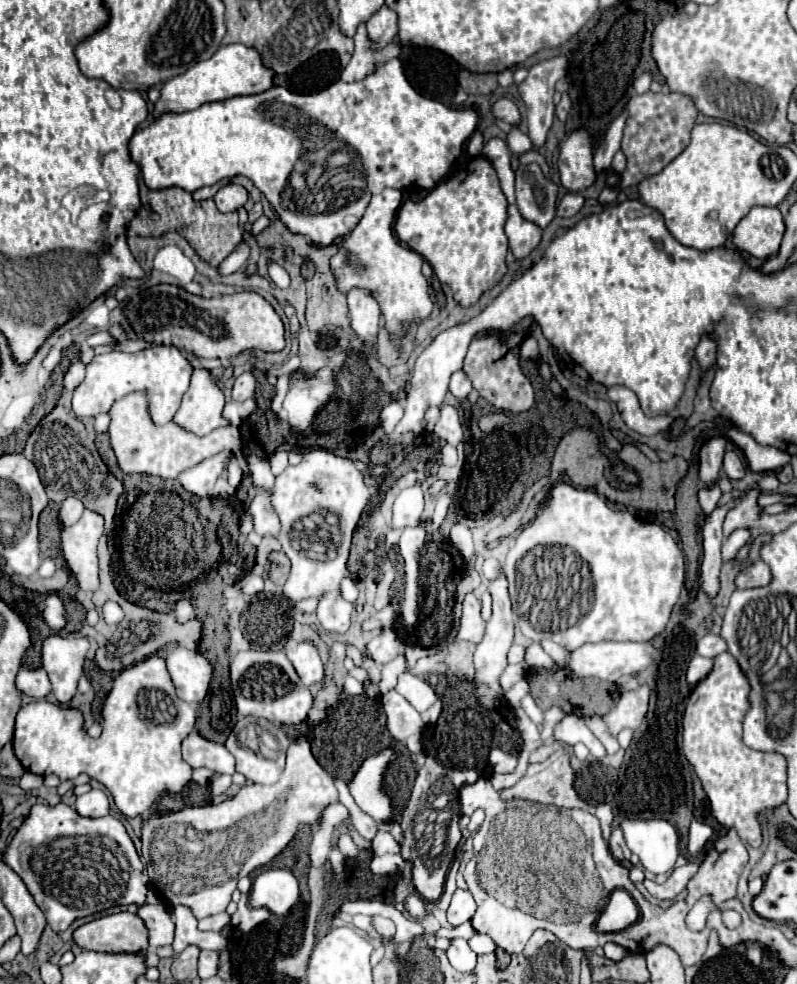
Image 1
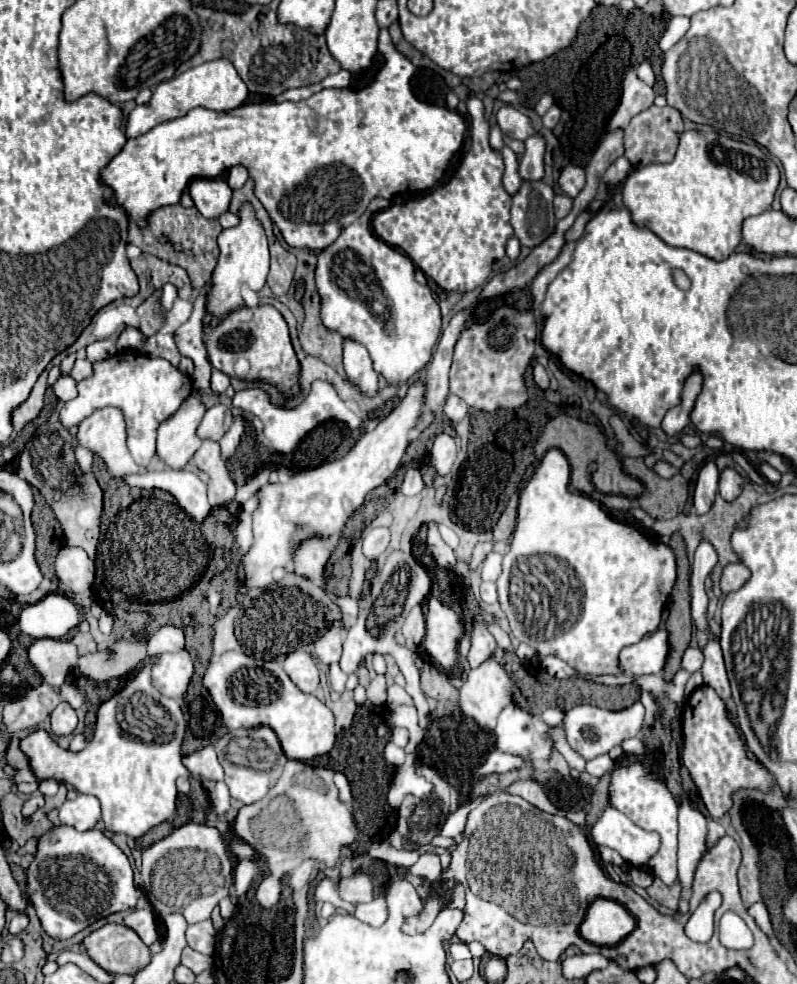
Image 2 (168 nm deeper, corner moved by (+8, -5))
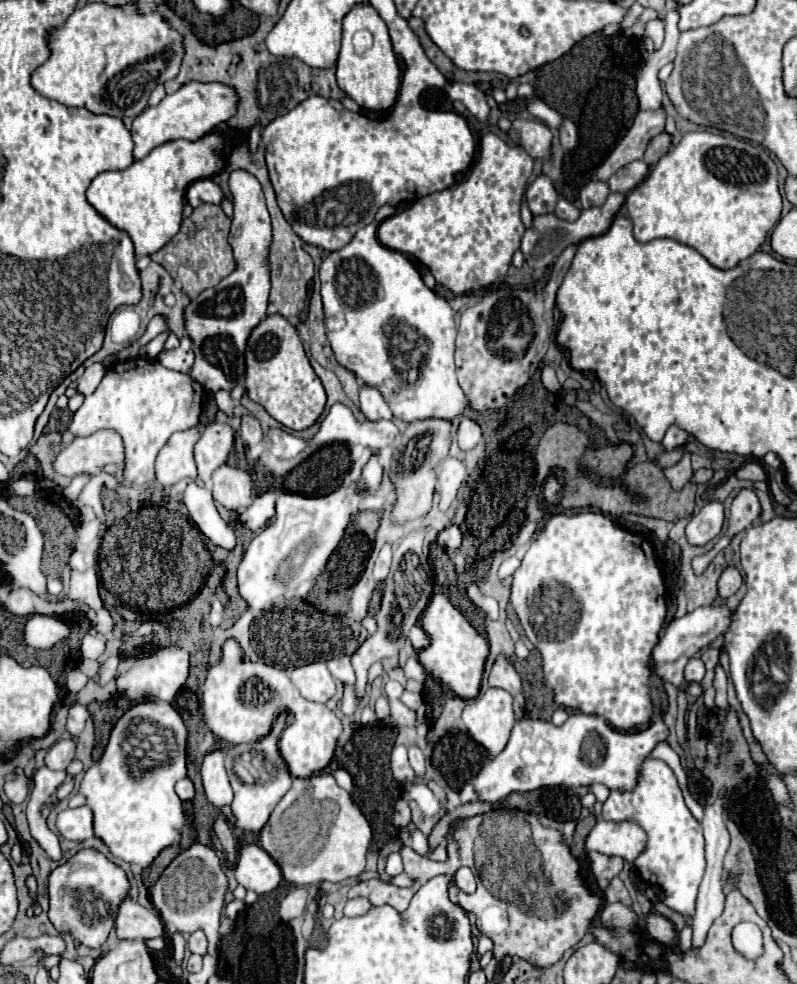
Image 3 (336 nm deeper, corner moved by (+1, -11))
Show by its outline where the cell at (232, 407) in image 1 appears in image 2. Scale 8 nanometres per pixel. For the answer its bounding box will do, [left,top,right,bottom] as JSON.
[197,404,233,442]

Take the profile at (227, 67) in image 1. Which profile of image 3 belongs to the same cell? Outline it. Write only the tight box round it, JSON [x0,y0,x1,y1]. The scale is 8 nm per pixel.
[132,80,238,160]

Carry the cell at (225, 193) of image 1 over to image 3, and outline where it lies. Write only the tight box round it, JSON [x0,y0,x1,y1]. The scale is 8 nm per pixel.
[186,178,226,208]

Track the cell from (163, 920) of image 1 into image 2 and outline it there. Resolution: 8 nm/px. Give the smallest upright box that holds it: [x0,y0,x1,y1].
[123,908,157,946]

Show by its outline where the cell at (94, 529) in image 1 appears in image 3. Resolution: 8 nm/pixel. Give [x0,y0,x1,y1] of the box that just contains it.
[70,570,102,610]

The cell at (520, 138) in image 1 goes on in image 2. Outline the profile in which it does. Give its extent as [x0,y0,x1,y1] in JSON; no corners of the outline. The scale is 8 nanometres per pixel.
[501,146,521,196]

